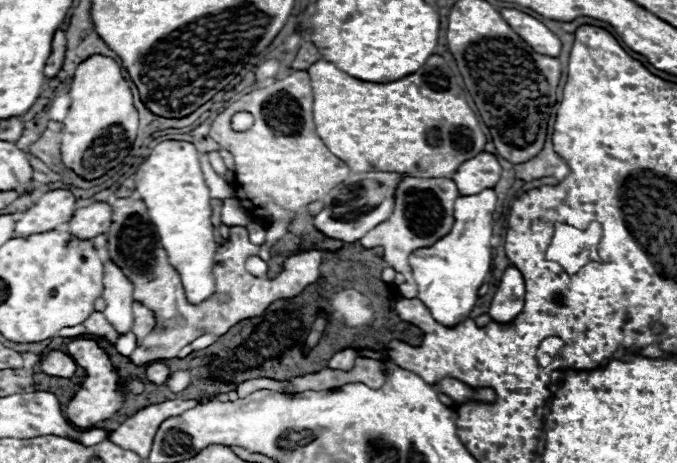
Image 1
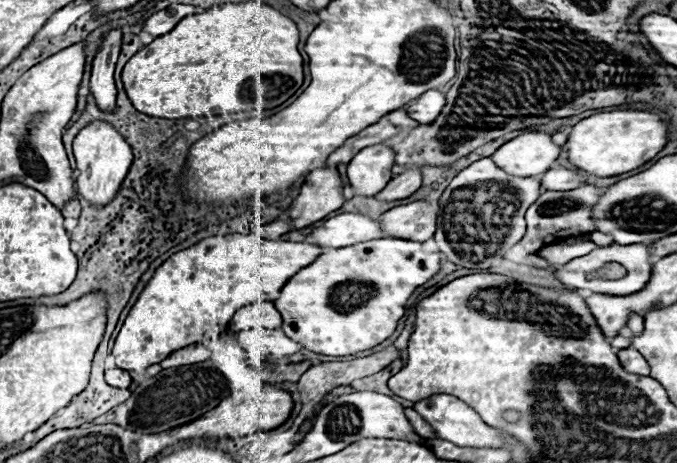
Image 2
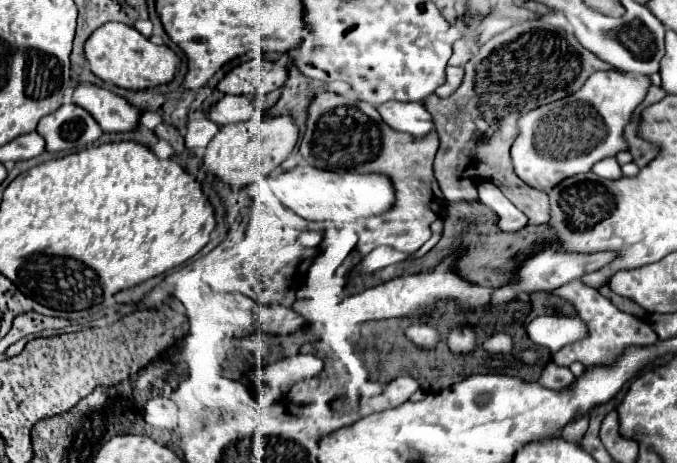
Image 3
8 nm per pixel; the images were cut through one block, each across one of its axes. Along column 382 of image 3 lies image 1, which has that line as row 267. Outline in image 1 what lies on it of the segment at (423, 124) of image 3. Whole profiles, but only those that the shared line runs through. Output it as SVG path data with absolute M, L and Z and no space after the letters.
M112 260L104 262L104 270L106 270L106 274L104 274L106 290L102 294L102 298L106 300L104 316L116 328L118 334L126 334L126 332L130 332L130 328L134 324L134 318L132 318L134 286L132 286L130 278L126 278L126 274L122 274L122 270Z

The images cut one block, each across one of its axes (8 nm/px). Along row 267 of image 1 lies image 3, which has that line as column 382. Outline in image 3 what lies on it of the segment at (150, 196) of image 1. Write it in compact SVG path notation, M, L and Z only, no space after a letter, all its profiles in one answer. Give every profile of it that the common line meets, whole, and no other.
M296 166L288 172L270 176L270 188L276 198L292 212L306 220L356 220L378 216L390 210L396 200L396 190L386 174L360 172L330 172L314 166Z

